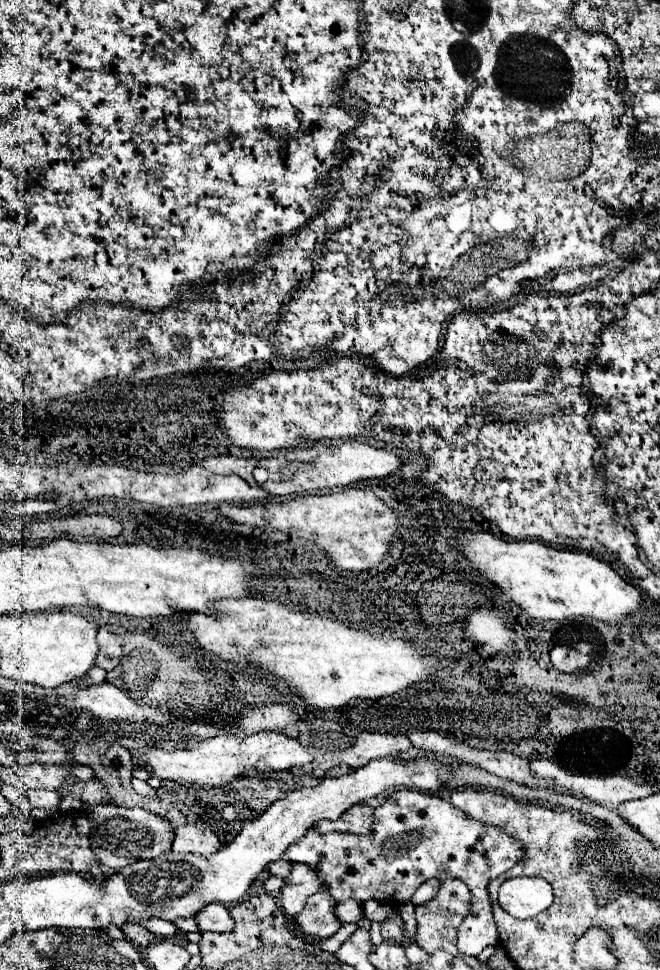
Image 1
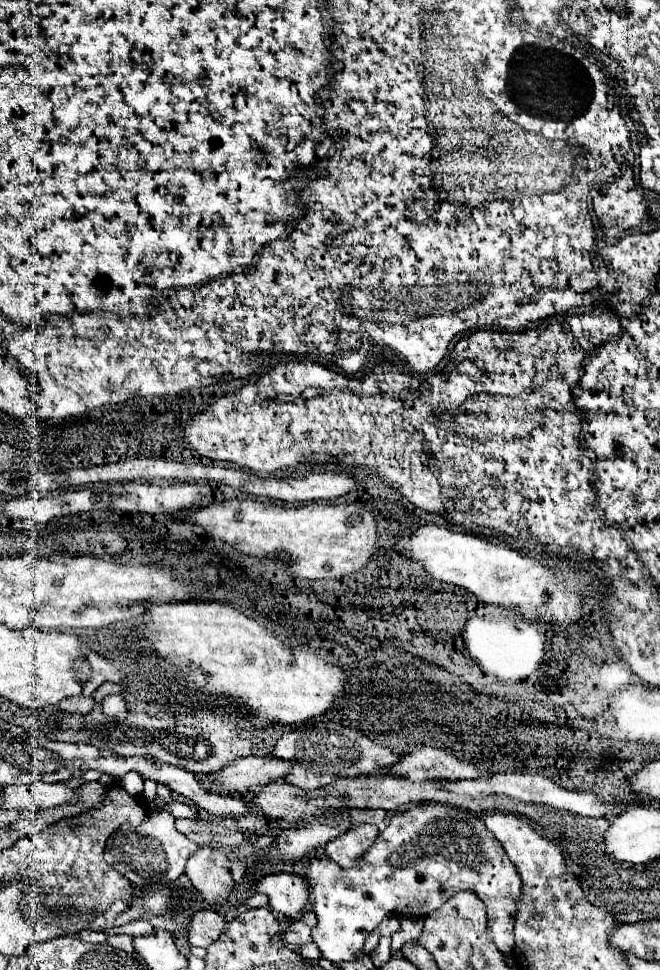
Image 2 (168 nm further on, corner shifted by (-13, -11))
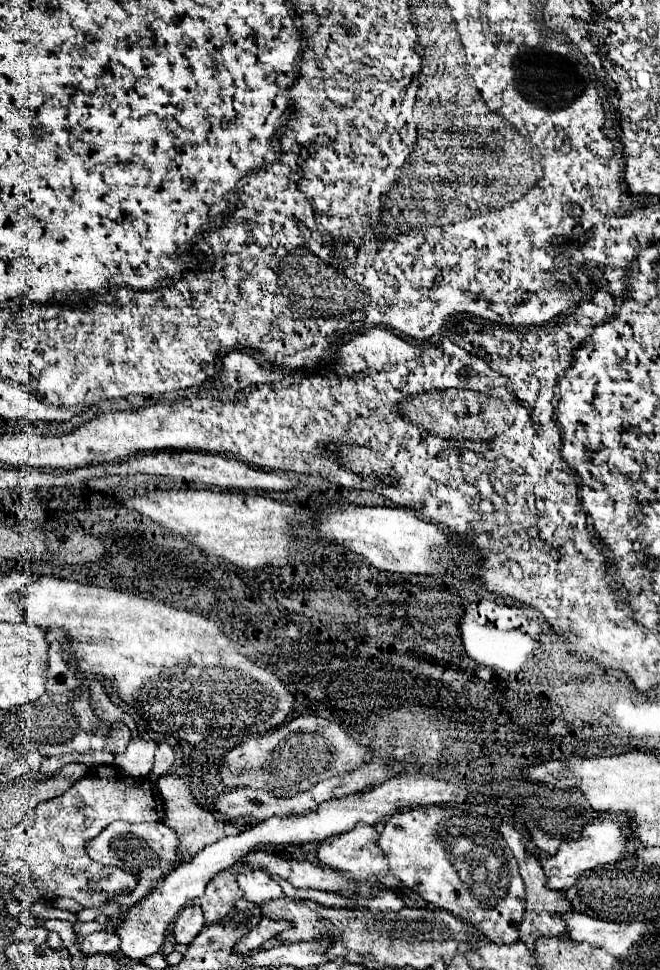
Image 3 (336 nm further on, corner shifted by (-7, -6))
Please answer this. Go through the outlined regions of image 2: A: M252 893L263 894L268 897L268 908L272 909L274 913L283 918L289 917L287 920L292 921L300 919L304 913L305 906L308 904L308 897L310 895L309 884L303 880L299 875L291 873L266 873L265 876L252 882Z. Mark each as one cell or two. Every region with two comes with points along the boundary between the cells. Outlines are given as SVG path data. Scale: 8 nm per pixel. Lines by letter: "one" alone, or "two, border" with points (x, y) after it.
A: one

